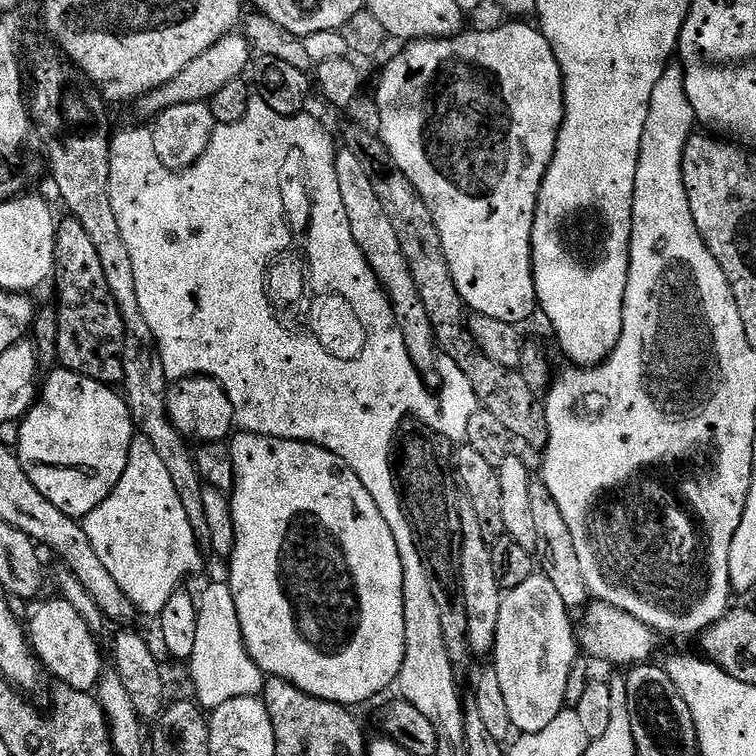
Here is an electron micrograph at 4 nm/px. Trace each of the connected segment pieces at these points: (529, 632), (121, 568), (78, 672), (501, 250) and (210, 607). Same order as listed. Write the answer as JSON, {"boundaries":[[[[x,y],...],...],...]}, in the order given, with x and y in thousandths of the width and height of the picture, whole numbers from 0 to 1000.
{"boundaries":[[[[706,759],[701,765],[696,765],[696,770],[690,770],[690,775],[671,779],[665,784],[659,807],[659,839],[656,840],[653,882],[659,892],[659,902],[664,907],[664,919],[669,922],[669,940],[675,943],[675,955],[684,970],[712,971],[712,966],[722,966],[722,960],[728,960],[728,955],[733,955],[733,950],[738,950],[738,944],[747,940],[749,902],[754,899],[758,881],[765,877],[765,868],[762,868],[762,862],[765,864],[765,836],[759,829],[759,820],[757,825],[757,820],[751,815],[755,813],[749,796],[743,796],[743,790],[738,787],[738,779],[734,778],[733,770],[728,770],[728,765],[722,765],[718,759]]],[[[210,628],[197,638],[196,646],[153,646],[110,689],[112,706],[151,770],[172,791],[181,811],[192,810],[201,817],[210,816],[220,796],[225,796],[225,786],[239,782],[238,771],[263,754],[267,729],[241,672],[241,659],[235,659],[230,646],[230,632]]],[[[83,791],[63,794],[60,799],[46,800],[48,811],[42,821],[36,821],[34,835],[48,864],[49,873],[60,885],[63,884],[79,898],[78,903],[87,910],[97,910],[104,915],[122,915],[132,903],[135,882],[132,884],[132,862],[127,858],[128,843],[114,828],[108,812],[93,802]]],[[[698,29],[677,30],[683,32],[661,32],[657,37],[643,38],[642,42],[614,40],[585,53],[546,53],[536,57],[530,62],[534,65],[509,87],[508,97],[503,101],[503,112],[497,116],[497,153],[503,157],[500,179],[511,198],[516,198],[516,209],[521,209],[526,225],[532,225],[532,230],[537,230],[537,235],[548,241],[548,251],[553,251],[579,299],[585,331],[590,336],[601,378],[606,378],[606,389],[615,403],[628,417],[659,421],[659,426],[675,426],[688,431],[712,407],[704,361],[704,306],[714,247],[733,209],[738,177],[746,160],[746,104],[738,87],[738,77],[733,77],[733,66],[713,36],[704,33],[702,37]]],[[[300,770],[280,772],[259,794],[262,807],[262,833],[257,848],[257,865],[251,874],[254,882],[254,910],[259,914],[258,930],[271,939],[284,939],[304,923],[344,921],[349,913],[351,889],[331,870],[325,849],[320,844],[320,823],[315,823],[315,802],[310,802],[310,786]]]]}

